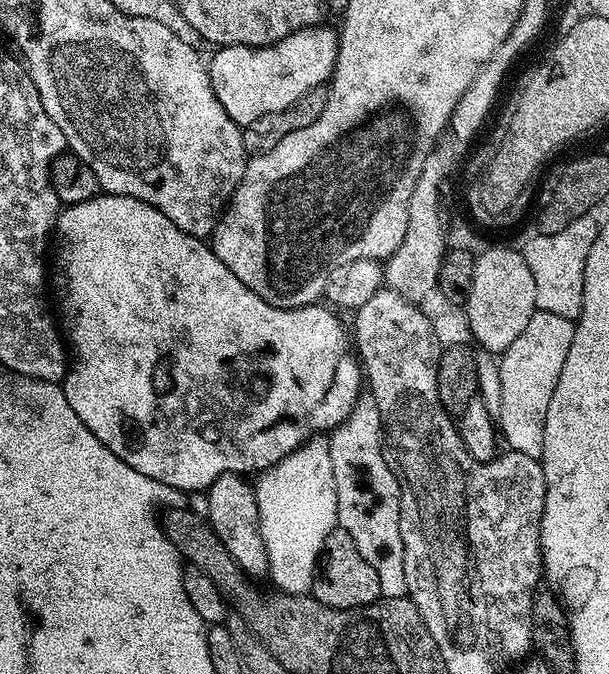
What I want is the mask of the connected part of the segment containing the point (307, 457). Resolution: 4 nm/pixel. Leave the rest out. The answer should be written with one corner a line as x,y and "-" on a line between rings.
327,439
307,440
300,448
295,448
286,458
282,458
272,468
259,473
258,492
262,497
262,527
260,533
266,546
270,580
279,591
289,596
303,596
311,593
312,579
316,573
316,563
322,546
333,528
337,527
336,511
338,494
334,490
334,466
330,462
330,450

